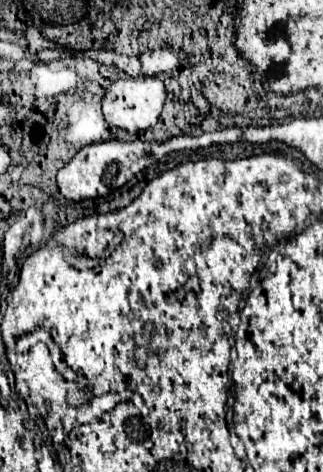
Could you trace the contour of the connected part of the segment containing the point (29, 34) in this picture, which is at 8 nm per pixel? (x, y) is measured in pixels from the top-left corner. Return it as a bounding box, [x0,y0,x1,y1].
[26,26,56,54]

